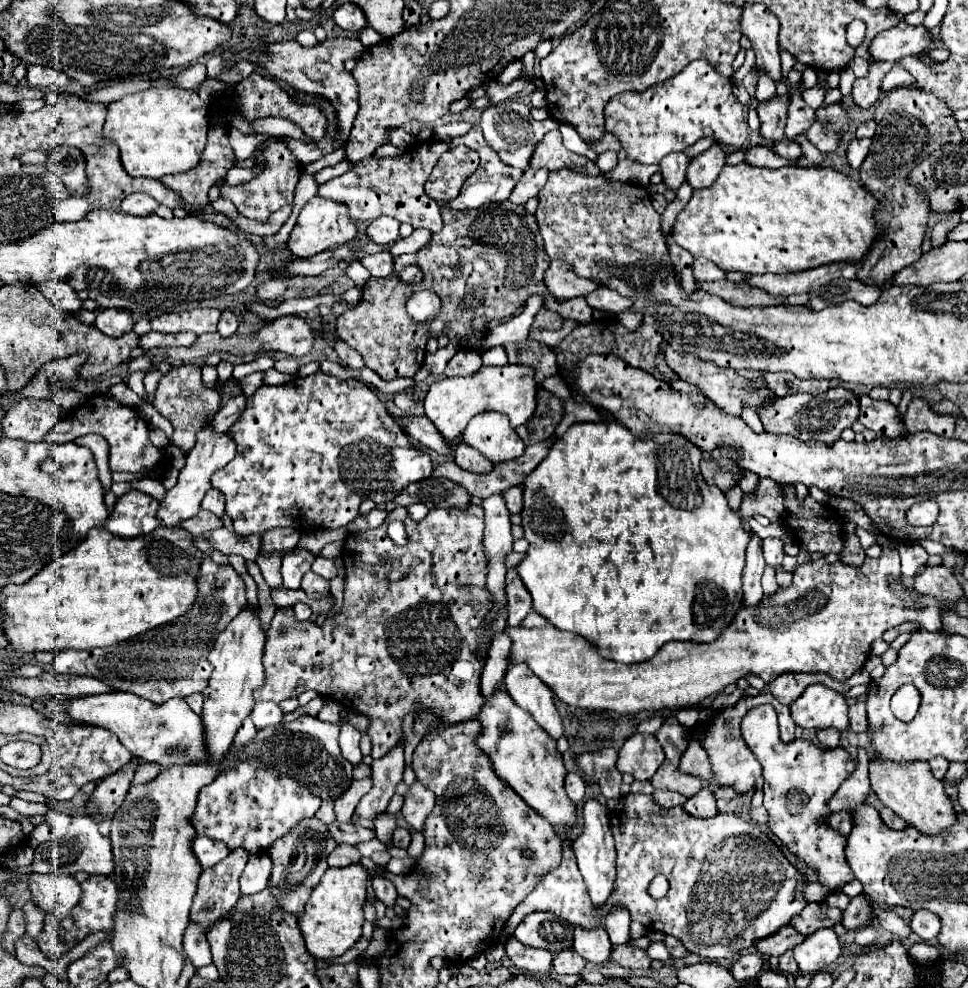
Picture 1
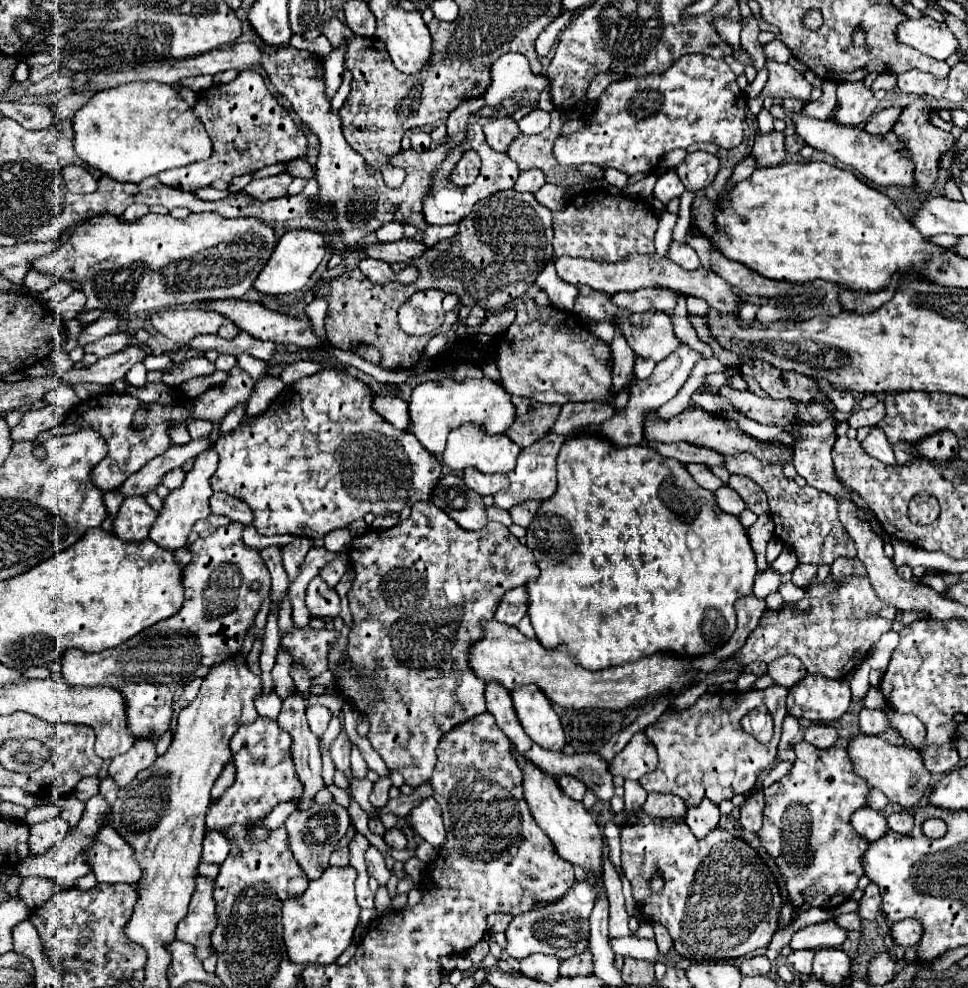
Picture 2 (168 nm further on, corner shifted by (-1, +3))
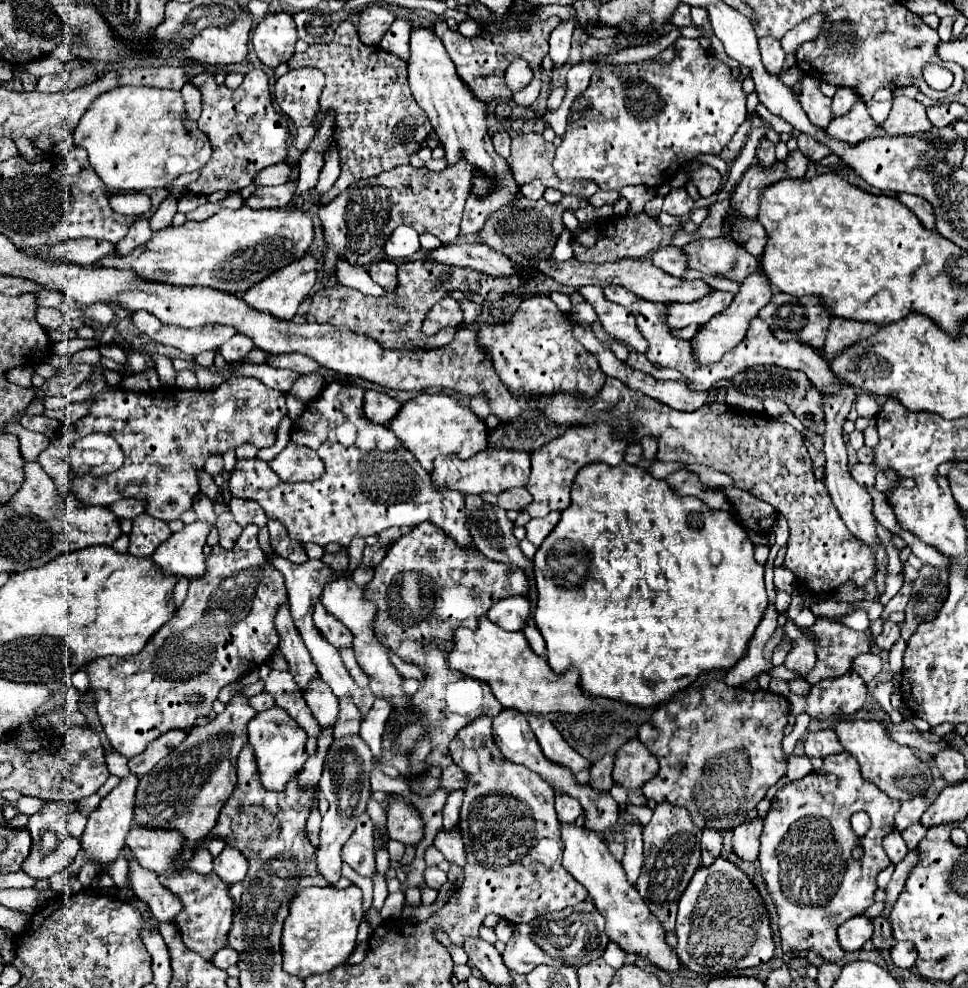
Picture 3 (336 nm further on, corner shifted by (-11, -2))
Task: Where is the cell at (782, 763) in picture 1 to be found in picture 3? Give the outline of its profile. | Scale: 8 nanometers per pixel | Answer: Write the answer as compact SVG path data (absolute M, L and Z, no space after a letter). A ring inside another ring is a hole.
M848 752L824 758L820 770L776 792L764 818L758 860L778 908L784 952L794 948L798 954L812 948L830 962L838 962L844 956L836 930L842 922L860 916L874 904L876 874L890 864L880 842L892 832L898 808L898 800L888 798L862 778L856 758ZM856 812L866 812L872 820L864 838L858 838L850 826L850 816ZM858 842L864 846L864 856L854 860L850 852Z

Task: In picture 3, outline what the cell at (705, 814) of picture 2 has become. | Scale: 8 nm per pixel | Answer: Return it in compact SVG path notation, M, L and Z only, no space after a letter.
M702 830L702 866L710 866L722 850L722 830Z

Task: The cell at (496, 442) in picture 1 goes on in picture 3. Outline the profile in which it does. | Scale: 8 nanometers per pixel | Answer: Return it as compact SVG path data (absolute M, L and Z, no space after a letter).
M488 448L480 454L462 460L456 454L446 454L436 458L432 480L438 488L458 490L462 494L480 494L480 492L504 492L508 488L524 486L530 476L530 454L522 450L506 450L506 448Z

